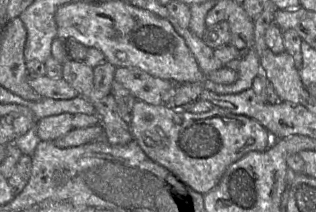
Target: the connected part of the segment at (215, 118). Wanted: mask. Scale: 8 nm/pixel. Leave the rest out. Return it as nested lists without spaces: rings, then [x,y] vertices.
[[[137,100],[132,109],[129,128],[132,140],[150,161],[180,184],[200,192],[214,187],[231,163],[248,152],[265,151],[272,143],[271,134],[258,121],[245,115],[231,113],[221,107],[213,107],[202,113],[190,113],[174,111],[164,104],[151,105]]]

